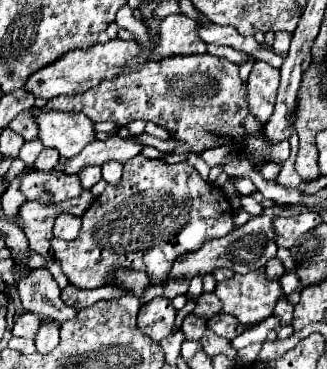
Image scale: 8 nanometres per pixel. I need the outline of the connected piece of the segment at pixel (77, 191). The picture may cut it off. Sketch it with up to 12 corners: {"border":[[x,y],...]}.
{"border":[[24,170],[26,200],[64,202],[82,194],[78,176]]}

